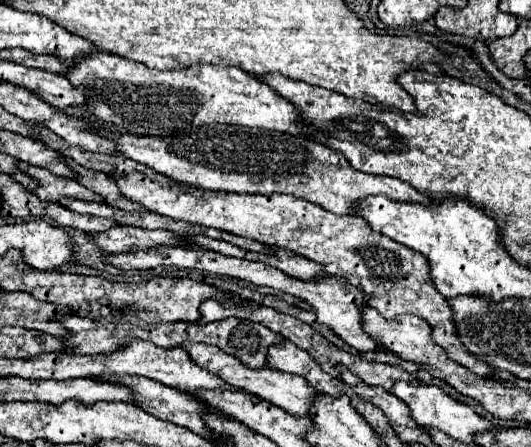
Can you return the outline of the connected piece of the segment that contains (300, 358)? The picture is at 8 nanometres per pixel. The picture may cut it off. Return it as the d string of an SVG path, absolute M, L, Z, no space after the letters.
M286 341L284 345L272 345L268 349L268 365L272 369L280 369L280 371L286 371L286 373L296 373L296 375L308 379L308 383L312 383L318 391L324 391L332 397L338 397L338 395L346 393L344 383L326 375L320 369L320 365L306 351L300 351L300 347L296 347L290 341Z

